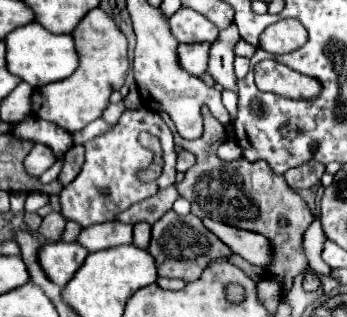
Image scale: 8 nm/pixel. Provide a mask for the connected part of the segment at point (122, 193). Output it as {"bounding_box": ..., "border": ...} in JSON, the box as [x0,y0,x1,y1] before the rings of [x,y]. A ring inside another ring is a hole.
{"bounding_box":[60,110,176,226],"border":[[[126,110],[124,116],[118,120],[114,130],[110,130],[104,136],[98,136],[84,144],[86,150],[86,162],[80,170],[80,174],[64,186],[60,192],[60,204],[62,204],[62,216],[66,220],[74,220],[80,226],[92,226],[96,222],[106,222],[116,216],[116,212],[128,210],[132,204],[146,200],[154,196],[160,188],[166,188],[176,182],[176,150],[170,128],[164,124],[164,120],[152,112],[152,110]],[[146,130],[160,138],[164,146],[166,166],[162,170],[162,176],[154,182],[142,182],[138,178],[138,172],[148,168],[152,164],[154,154],[148,148],[142,148],[138,144],[138,134]]]}

